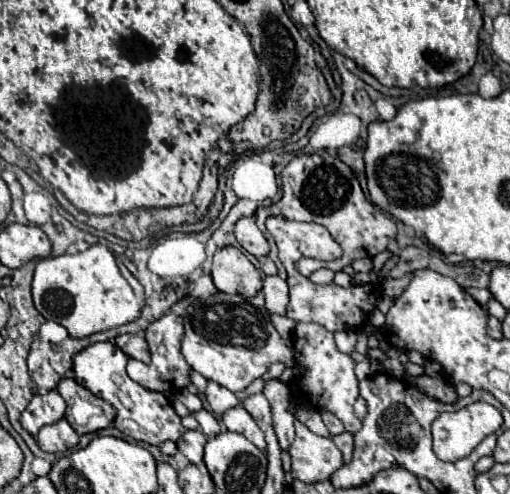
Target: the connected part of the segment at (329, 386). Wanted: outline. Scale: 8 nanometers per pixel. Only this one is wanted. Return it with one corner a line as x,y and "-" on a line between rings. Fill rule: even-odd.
299,322
295,328
295,336
293,356
295,362
303,368
301,376
293,382
295,396
303,396
305,404
309,404
315,412
333,412
345,424
345,430
357,432
361,428
361,420
357,420
353,414
353,404
359,398
359,386
353,372
355,362
349,354
343,354
337,348
333,332
329,332
321,324

